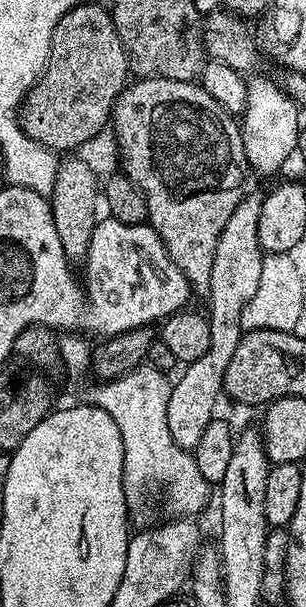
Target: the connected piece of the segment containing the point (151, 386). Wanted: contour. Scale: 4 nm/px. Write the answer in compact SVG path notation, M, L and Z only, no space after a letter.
M141 365L132 371L126 372L125 375L118 376L116 379L110 379L101 382L98 386L92 387L88 391L87 402L94 407L101 407L110 417L114 417L114 425L122 433L122 449L124 450L124 492L128 502L129 512L136 513L144 507L147 501L147 491L155 483L161 483L168 490L168 500L165 501L164 507L172 517L196 517L199 511L204 507L204 490L206 484L202 475L195 467L193 452L178 446L174 437L170 437L170 429L166 425L166 405L170 401L170 393L173 384L168 383L169 376L165 372L159 371L158 368L151 365Z

